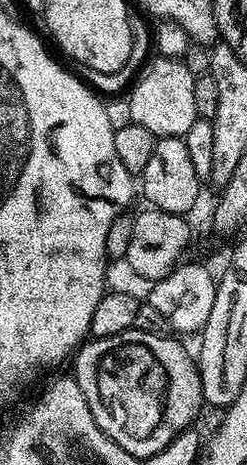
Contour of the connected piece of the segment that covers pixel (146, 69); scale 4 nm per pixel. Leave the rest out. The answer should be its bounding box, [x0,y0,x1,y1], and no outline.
[128,57,198,138]

